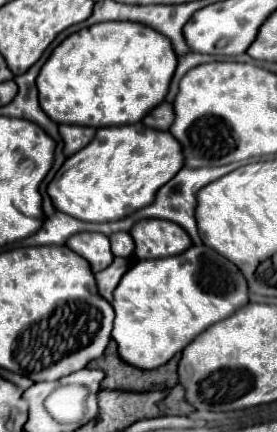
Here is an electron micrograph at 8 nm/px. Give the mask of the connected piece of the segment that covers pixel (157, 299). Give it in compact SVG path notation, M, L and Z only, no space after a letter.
M192 246L178 256L158 258L158 260L138 260L120 280L114 290L112 308L116 310L112 338L118 344L120 358L130 362L136 368L152 370L166 364L176 352L182 352L192 338L204 332L208 326L228 318L240 306L248 304L248 286L240 270L218 252L208 246Z

